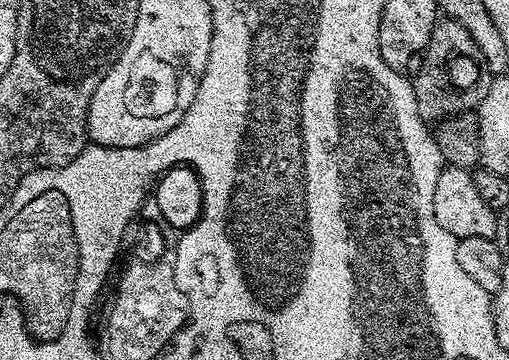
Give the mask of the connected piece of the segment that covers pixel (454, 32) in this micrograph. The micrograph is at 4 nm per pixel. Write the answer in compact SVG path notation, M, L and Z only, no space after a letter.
M447 16L441 17L437 21L434 32L428 41L428 46L419 59L419 62L421 61L420 71L417 72L416 78L413 77L411 79L412 91L416 97L415 110L423 122L426 124L436 124L441 120L448 120L453 116L475 111L479 107L480 101L483 100L486 93L485 83L480 83L480 70L482 71L482 66L478 61L479 57L478 44L474 44L470 32L466 32L466 28L462 28L462 24L458 24L454 19Z

